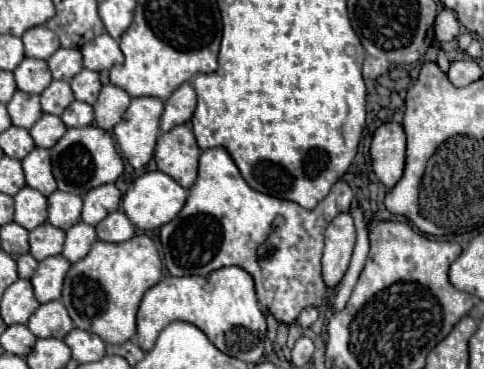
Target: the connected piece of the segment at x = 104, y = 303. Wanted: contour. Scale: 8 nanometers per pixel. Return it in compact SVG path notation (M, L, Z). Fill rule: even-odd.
M136 235L124 243L96 241L90 253L76 261L64 281L62 303L74 325L96 333L104 343L124 343L136 333L136 311L142 295L162 277L162 261L154 241L148 235Z

